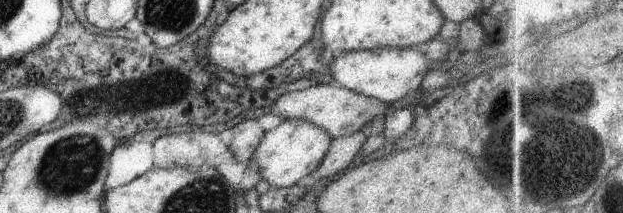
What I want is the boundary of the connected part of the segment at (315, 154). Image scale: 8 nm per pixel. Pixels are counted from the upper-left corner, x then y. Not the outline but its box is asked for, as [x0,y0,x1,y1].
[254,119,333,187]

